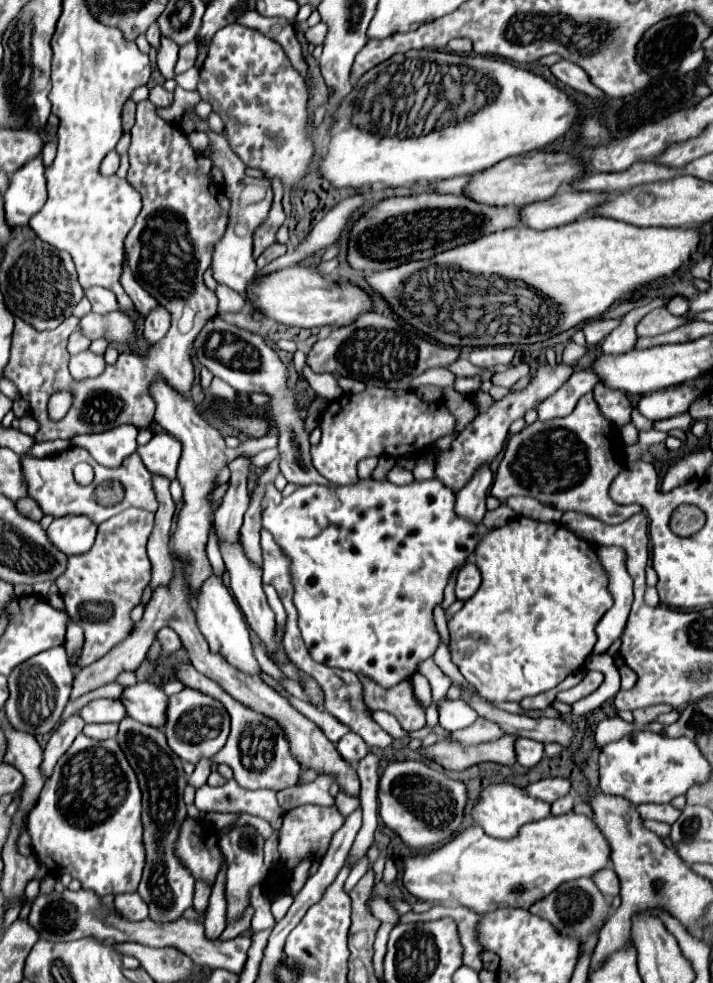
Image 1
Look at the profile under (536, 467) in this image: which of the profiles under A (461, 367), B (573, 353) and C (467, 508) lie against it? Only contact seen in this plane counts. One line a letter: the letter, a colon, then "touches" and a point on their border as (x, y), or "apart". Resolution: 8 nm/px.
A: apart
B: apart
C: touches (491, 483)

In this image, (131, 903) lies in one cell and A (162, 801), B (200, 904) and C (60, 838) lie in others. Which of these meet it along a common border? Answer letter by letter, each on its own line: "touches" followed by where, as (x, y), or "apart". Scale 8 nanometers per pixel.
A: touches (144, 903)
B: apart
C: touches (125, 892)

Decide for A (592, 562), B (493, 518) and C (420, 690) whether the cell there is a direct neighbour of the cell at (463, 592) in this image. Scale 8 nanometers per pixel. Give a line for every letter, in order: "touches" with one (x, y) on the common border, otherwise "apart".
A: touches (481, 580)
B: apart
C: apart

